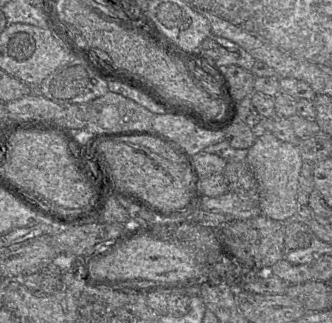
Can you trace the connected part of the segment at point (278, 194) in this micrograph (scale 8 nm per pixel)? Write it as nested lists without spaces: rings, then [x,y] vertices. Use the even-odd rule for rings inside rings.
[[[258,130],[256,141],[248,149],[246,162],[258,183],[261,214],[280,222],[296,218],[299,175],[304,162],[297,146],[279,140],[269,131]]]

